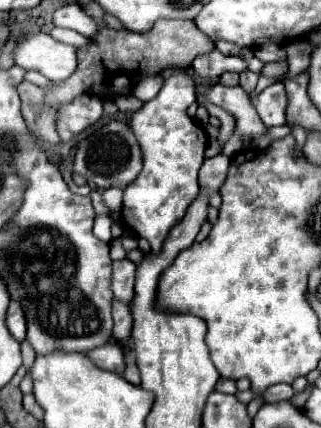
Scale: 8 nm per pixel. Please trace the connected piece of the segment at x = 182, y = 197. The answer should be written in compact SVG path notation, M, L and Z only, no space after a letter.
M178 72L164 80L156 98L132 114L132 130L142 150L144 168L124 190L122 220L126 230L150 242L152 252L160 252L172 226L184 218L188 206L198 196L198 170L204 162L208 136L204 128L186 114L192 102L196 102L194 82Z

